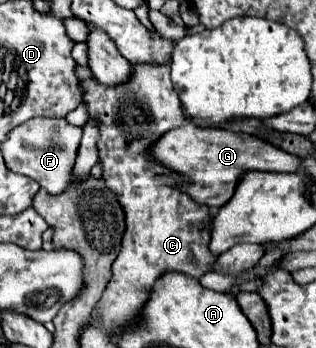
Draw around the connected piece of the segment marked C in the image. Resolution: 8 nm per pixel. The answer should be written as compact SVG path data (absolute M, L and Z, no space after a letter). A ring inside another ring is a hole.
M132 64L132 76L128 82L122 82L118 86L102 86L94 74L88 68L78 66L76 68L78 82L84 92L84 104L88 108L88 120L96 120L100 128L98 138L98 156L102 162L102 178L106 182L108 190L116 192L116 198L126 214L126 230L122 236L122 248L118 258L112 264L112 280L98 304L98 326L106 332L118 332L128 328L142 310L150 288L154 282L168 270L178 270L188 276L200 278L202 274L210 272L218 260L218 256L210 254L210 224L212 214L210 208L204 204L196 204L186 192L178 188L178 180L182 180L172 170L164 168L160 162L150 158L150 144L154 144L162 134L166 134L172 128L178 128L186 122L186 116L180 106L180 98L174 92L172 80L170 80L170 66L148 66L148 64ZM158 176L170 176L174 182L160 182Z

